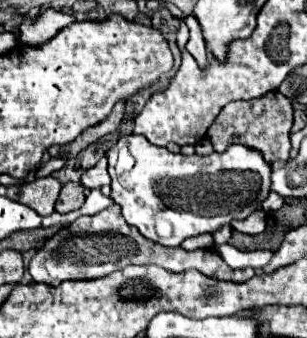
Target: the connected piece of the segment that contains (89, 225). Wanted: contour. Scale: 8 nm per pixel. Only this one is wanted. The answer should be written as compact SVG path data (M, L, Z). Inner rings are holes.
M117 204L105 208L99 214L93 216L79 216L75 222L67 224L61 228L55 236L47 238L43 248L37 250L29 264L29 274L33 276L35 282L45 282L51 286L57 286L65 280L93 280L107 276L115 270L121 270L123 266L129 264L157 264L165 270L171 272L185 272L185 270L199 270L207 276L219 278L219 280L231 280L231 282L247 282L249 278L255 276L253 268L243 268L243 270L233 270L217 258L217 252L211 250L193 250L187 252L183 248L165 248L159 246L157 242L149 242L149 238L143 238L143 234L125 222L121 216L121 208Z

